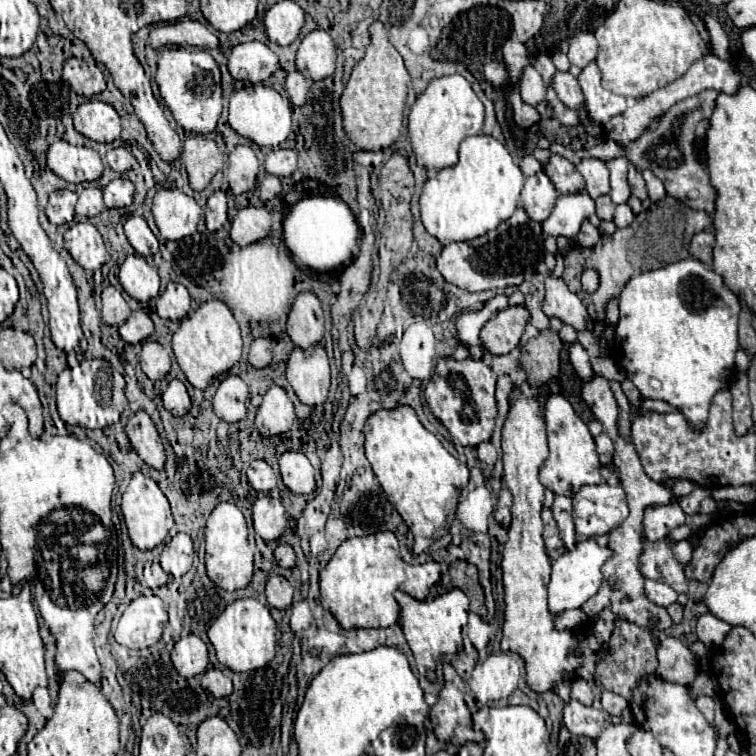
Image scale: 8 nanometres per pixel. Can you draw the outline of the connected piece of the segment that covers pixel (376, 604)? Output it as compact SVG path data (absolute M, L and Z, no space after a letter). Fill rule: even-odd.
M379 531L375 535L367 537L351 537L339 545L339 549L333 553L327 567L321 571L321 605L333 613L333 617L339 621L343 629L359 629L359 627L391 627L399 619L399 603L395 601L393 593L397 590L409 593L411 597L423 601L429 593L429 589L441 579L441 567L439 563L430 560L423 565L407 564L399 555L399 541L391 531Z

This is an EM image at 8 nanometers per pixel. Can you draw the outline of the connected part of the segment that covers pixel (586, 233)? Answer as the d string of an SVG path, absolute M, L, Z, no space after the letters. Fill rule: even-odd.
M583 221L579 235L575 237L575 243L581 247L595 247L601 241L601 233L597 227L593 227L589 221Z

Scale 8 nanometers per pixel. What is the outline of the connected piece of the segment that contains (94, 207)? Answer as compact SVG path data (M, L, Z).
M99 187L83 189L79 193L77 213L79 215L85 215L85 217L95 217L101 211L103 211L103 193L101 193L101 189Z

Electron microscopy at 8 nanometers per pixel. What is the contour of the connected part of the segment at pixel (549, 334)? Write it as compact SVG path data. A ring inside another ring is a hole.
M541 331L537 337L529 339L521 349L521 369L529 375L529 385L539 387L549 379L559 375L559 353L561 339L555 331Z

